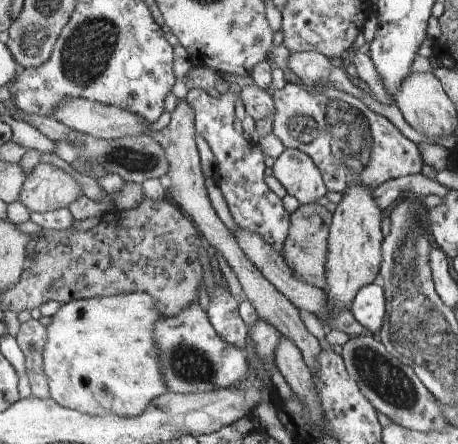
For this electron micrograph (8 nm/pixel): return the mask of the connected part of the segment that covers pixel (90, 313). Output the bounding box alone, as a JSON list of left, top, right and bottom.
[42,292,168,416]

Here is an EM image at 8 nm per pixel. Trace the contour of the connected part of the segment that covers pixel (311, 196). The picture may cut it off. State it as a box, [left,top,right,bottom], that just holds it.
[273,148,328,205]

